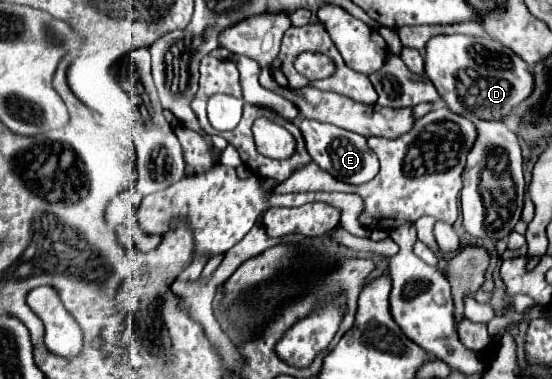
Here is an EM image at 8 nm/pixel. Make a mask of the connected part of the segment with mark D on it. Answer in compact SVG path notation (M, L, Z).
M437 35L425 47L425 75L445 105L463 117L501 121L533 93L533 67L491 37Z

